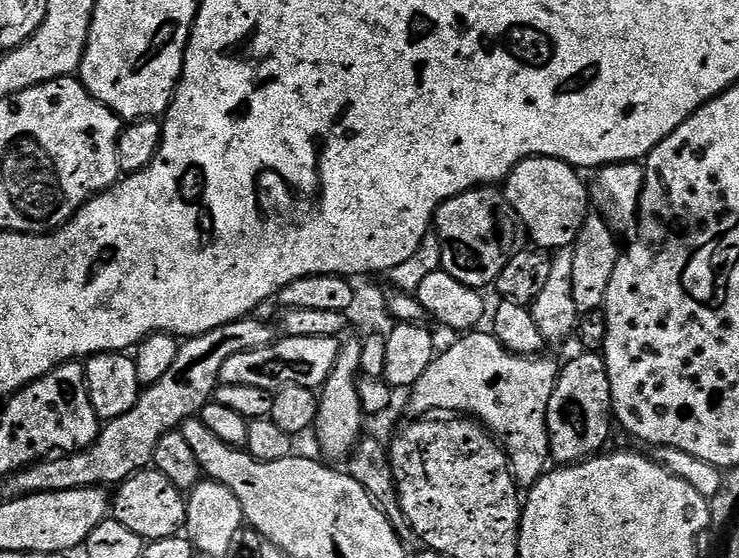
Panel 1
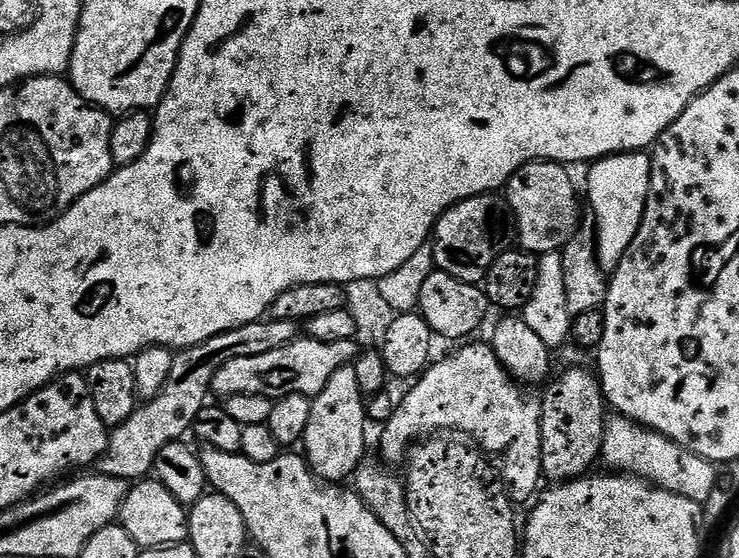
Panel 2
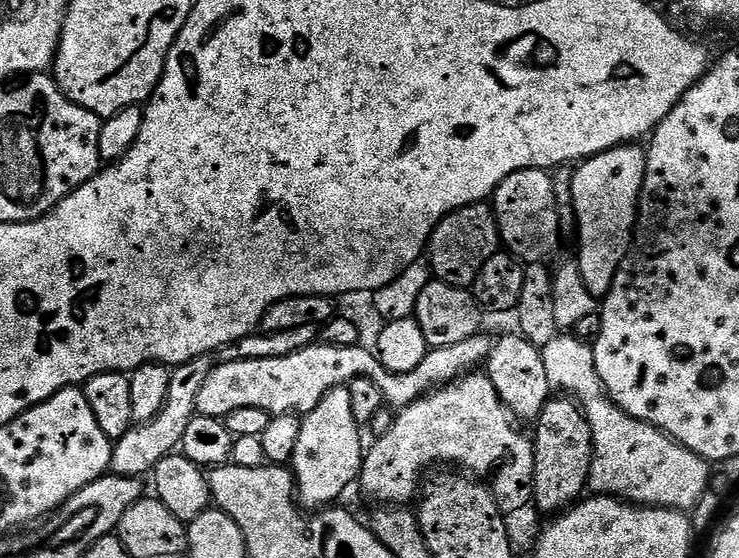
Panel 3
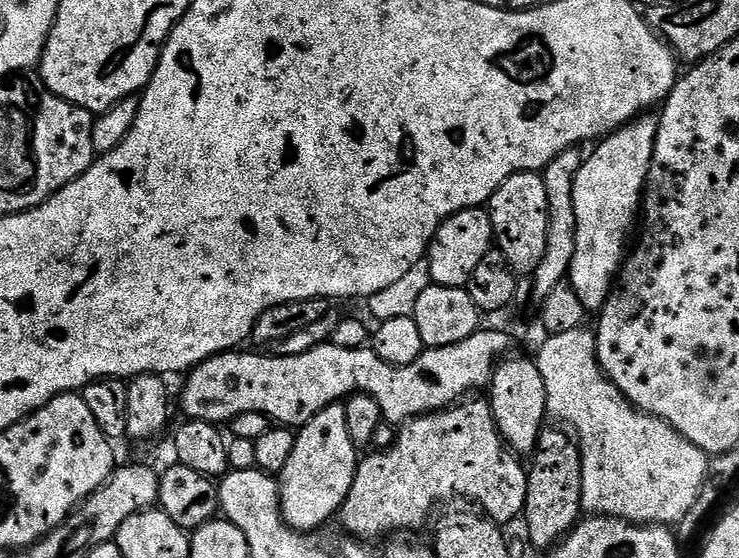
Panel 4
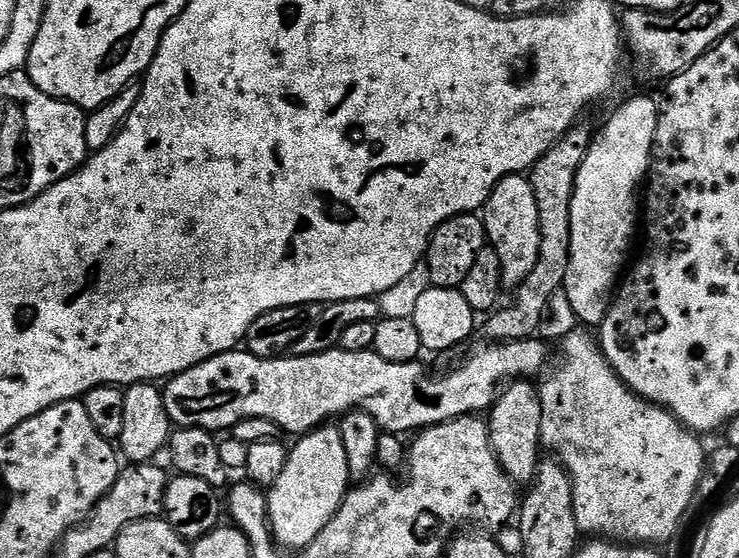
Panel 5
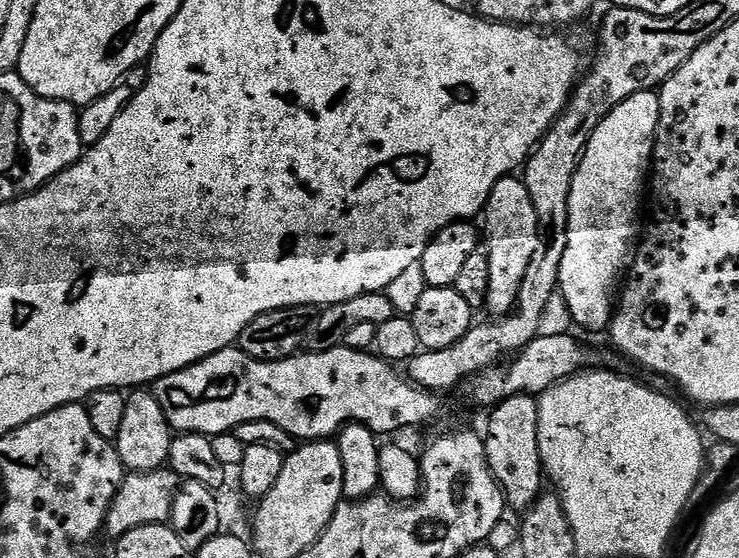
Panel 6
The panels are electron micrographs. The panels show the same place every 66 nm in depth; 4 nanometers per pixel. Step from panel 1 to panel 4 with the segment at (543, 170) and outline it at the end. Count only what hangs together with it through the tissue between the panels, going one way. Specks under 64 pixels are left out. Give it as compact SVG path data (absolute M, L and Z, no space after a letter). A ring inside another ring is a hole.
M516 172L488 199L486 205L490 222L494 226L495 247L504 255L506 262L521 277L531 277L546 254L548 233L548 203L546 186L540 172Z

